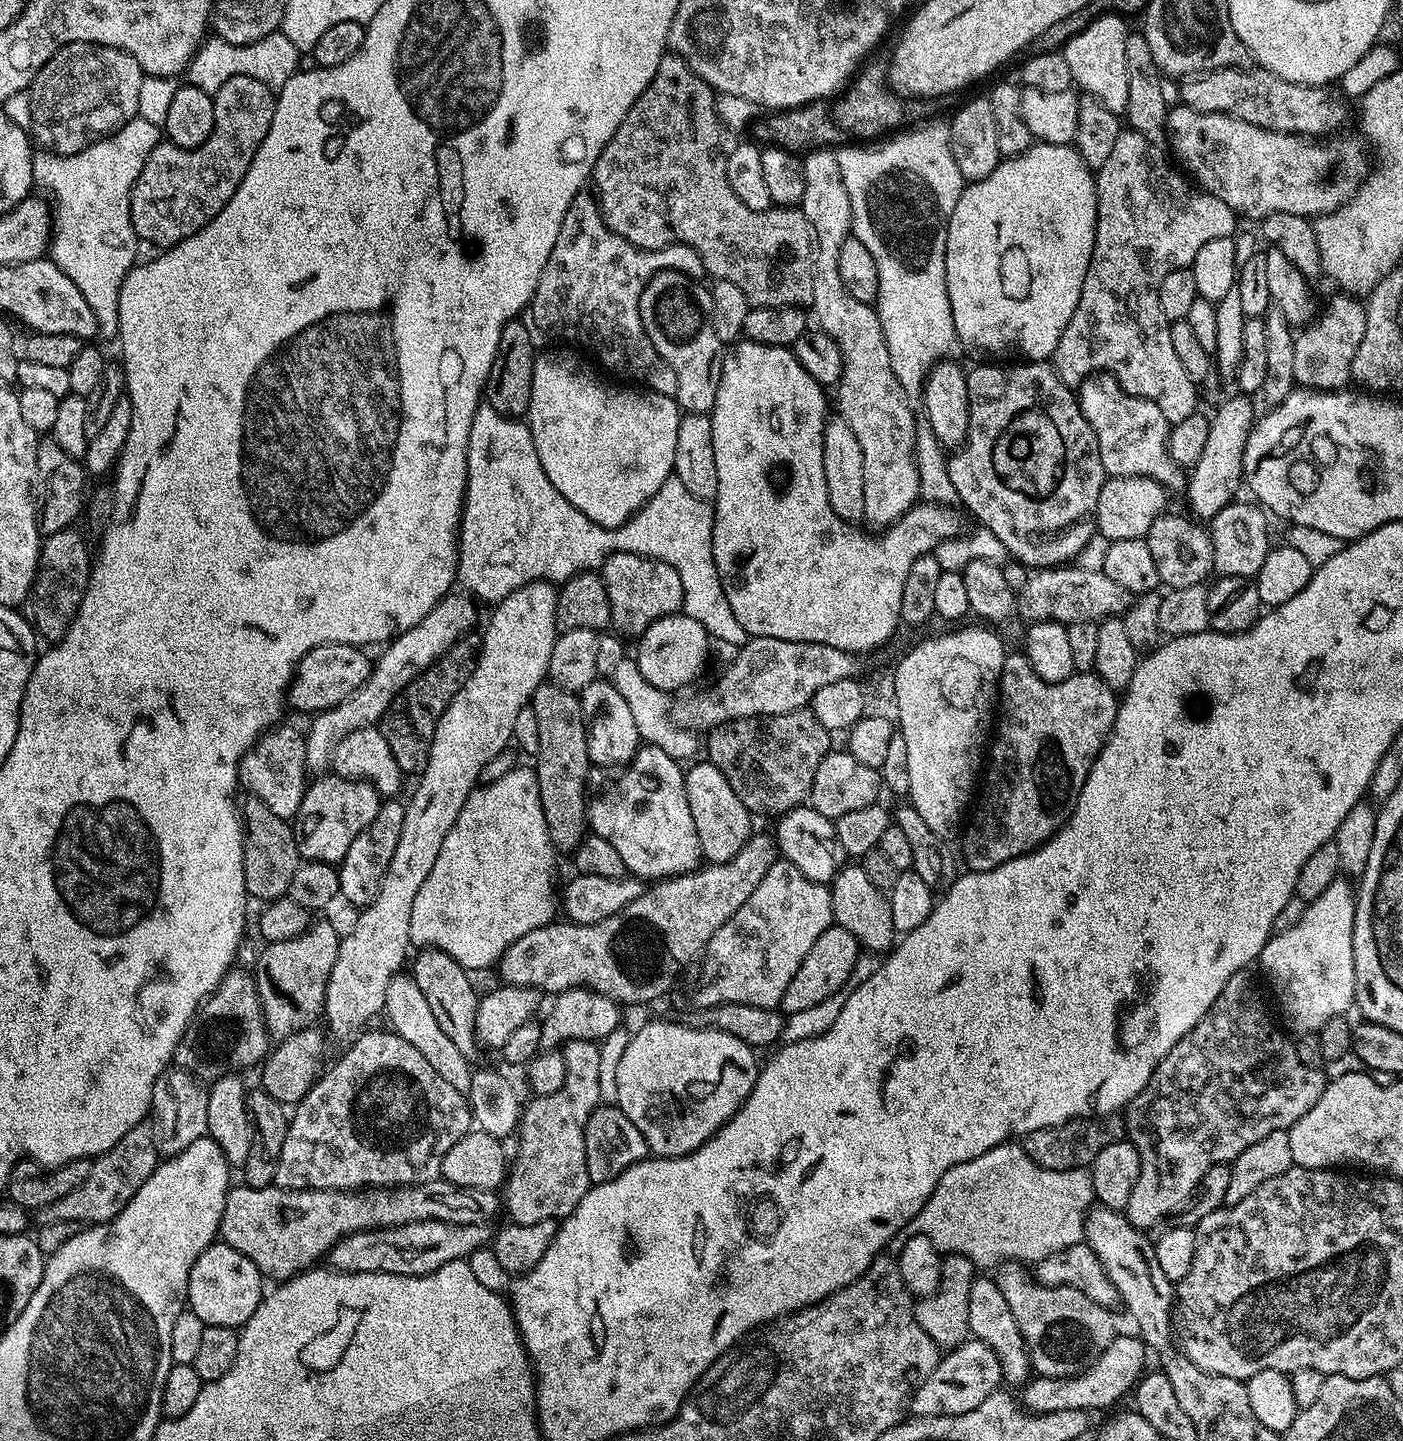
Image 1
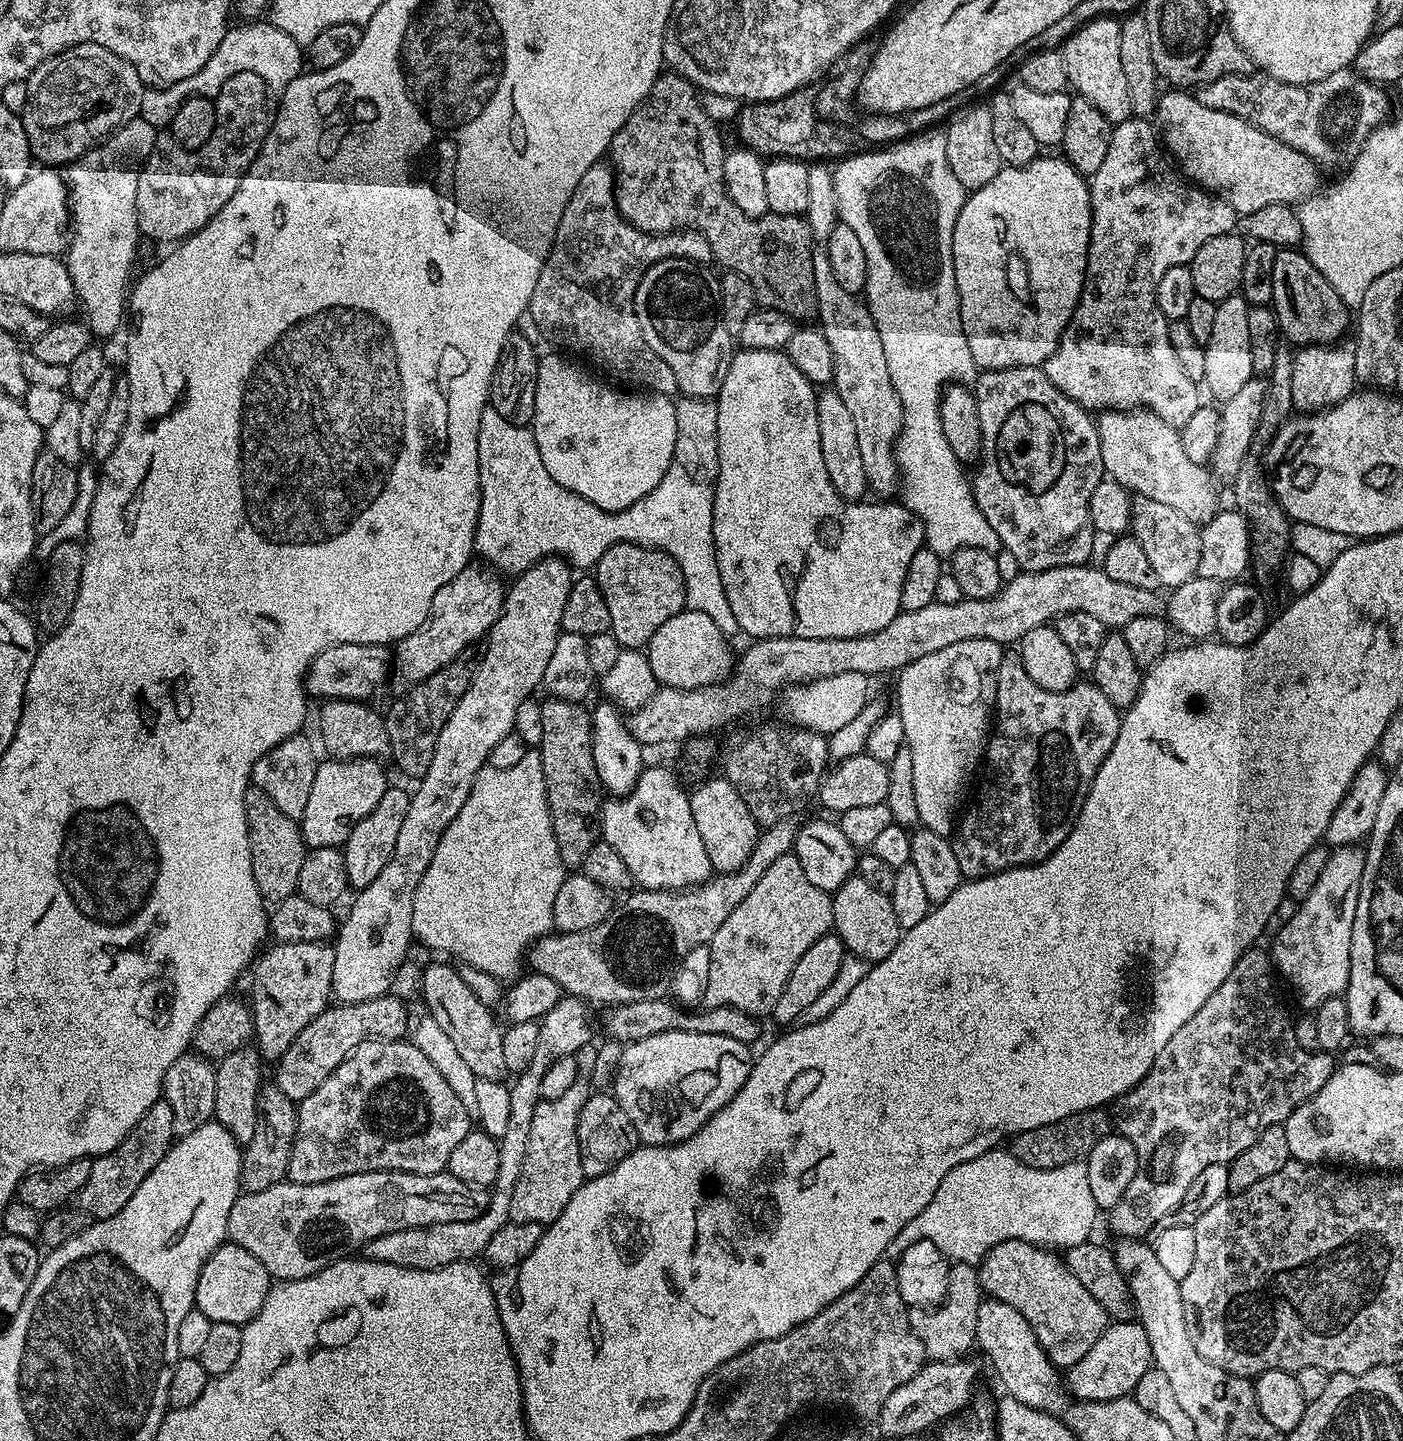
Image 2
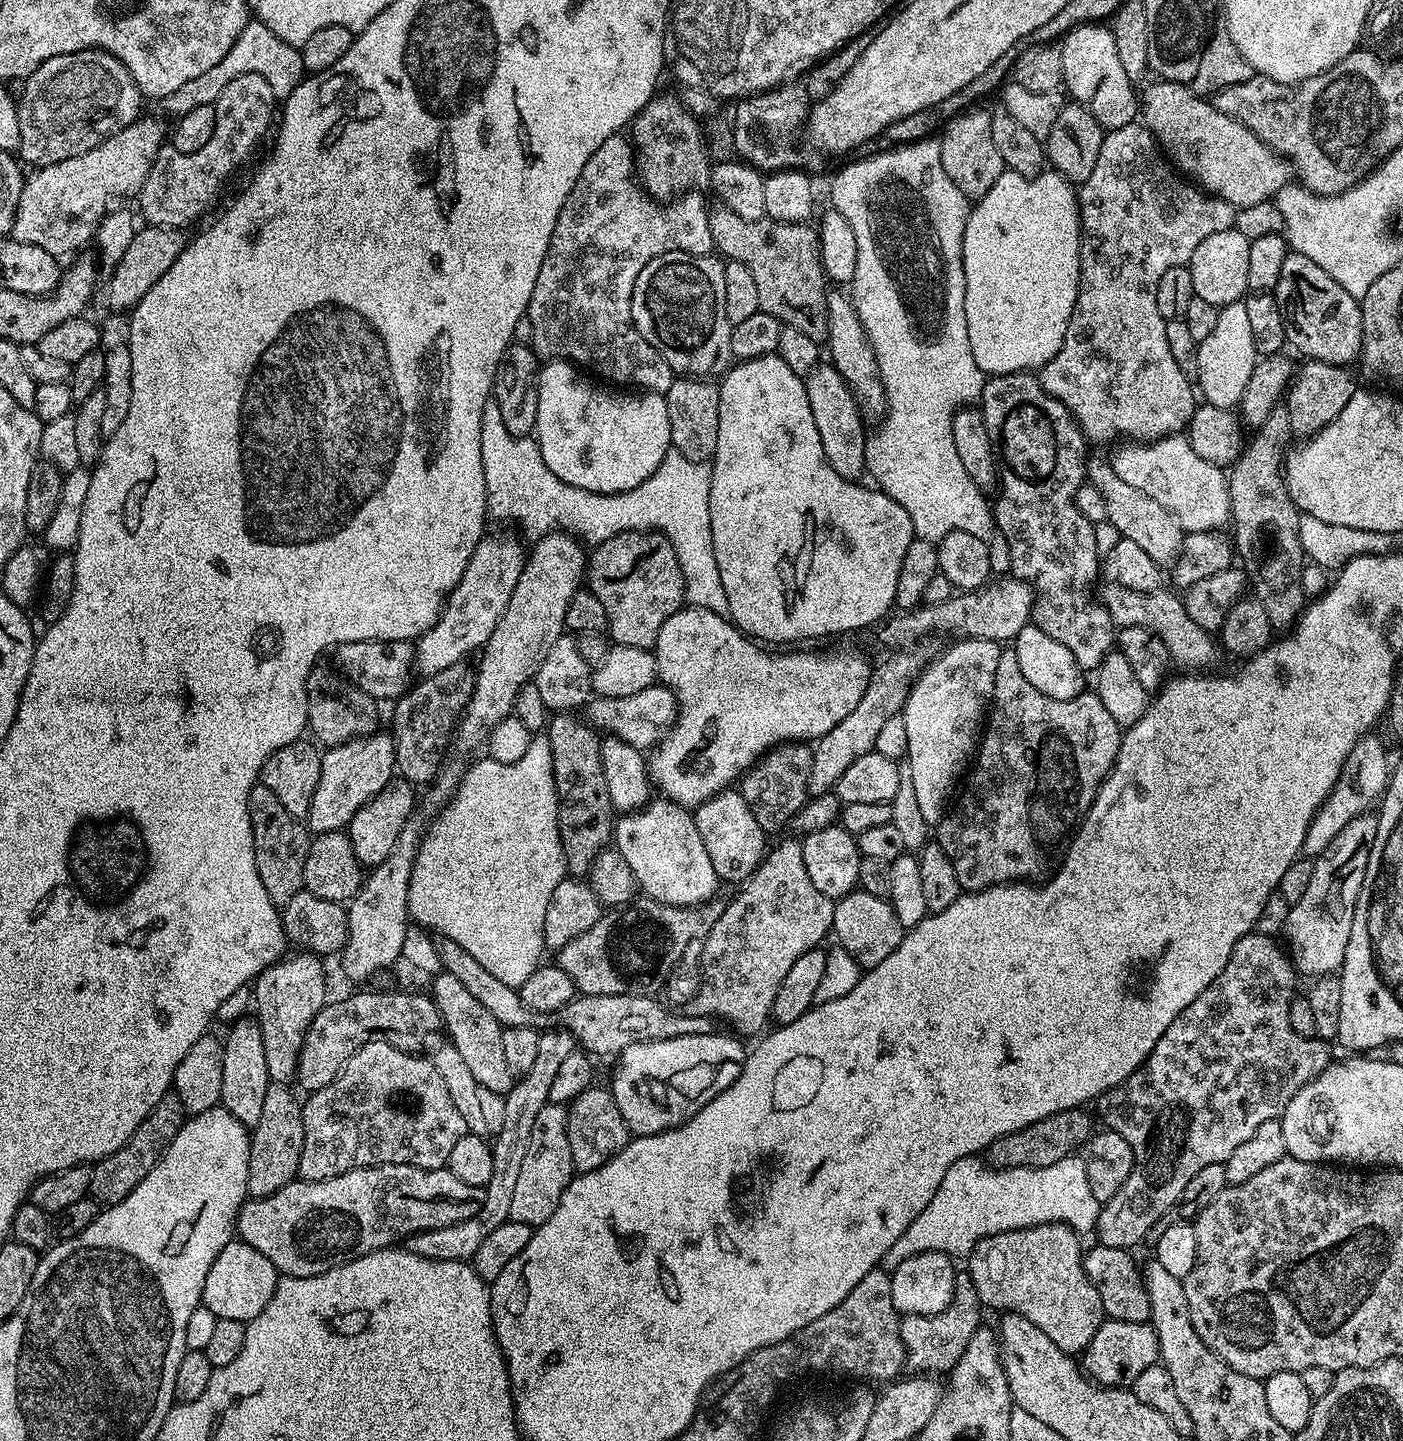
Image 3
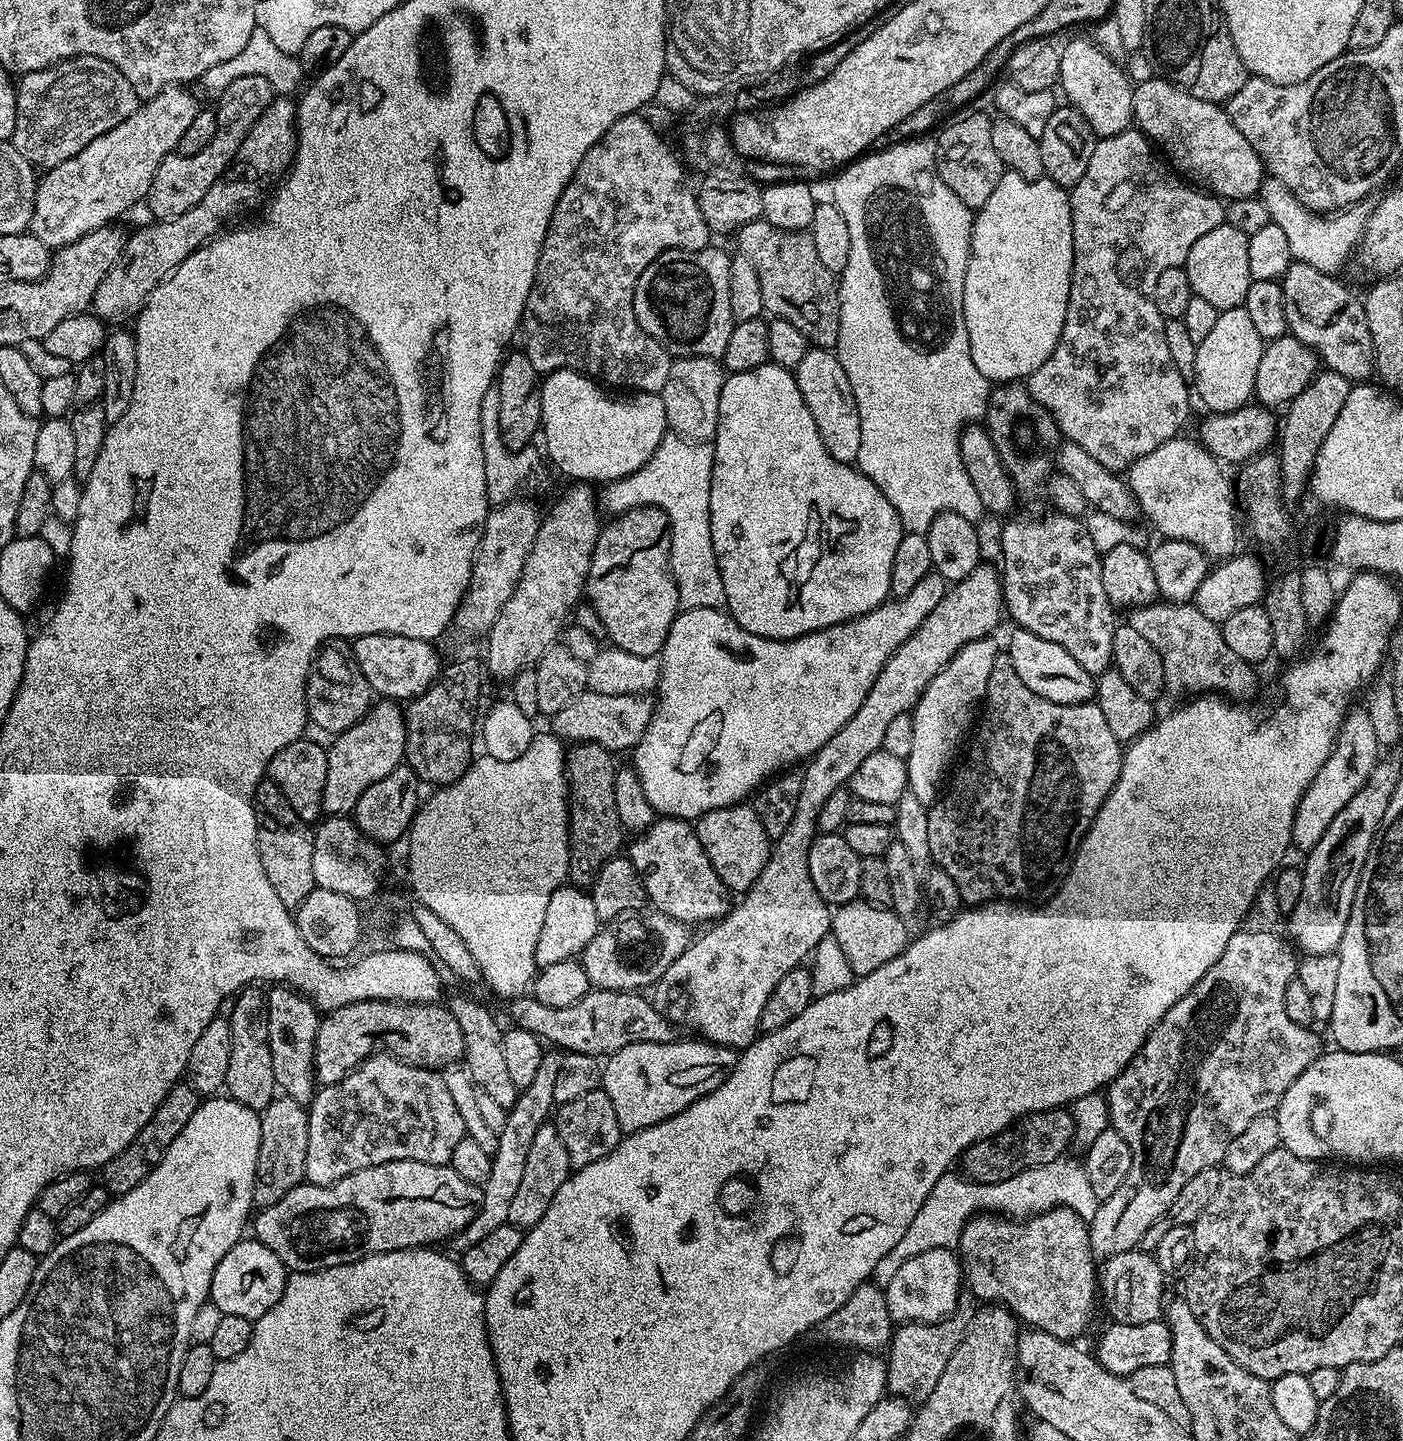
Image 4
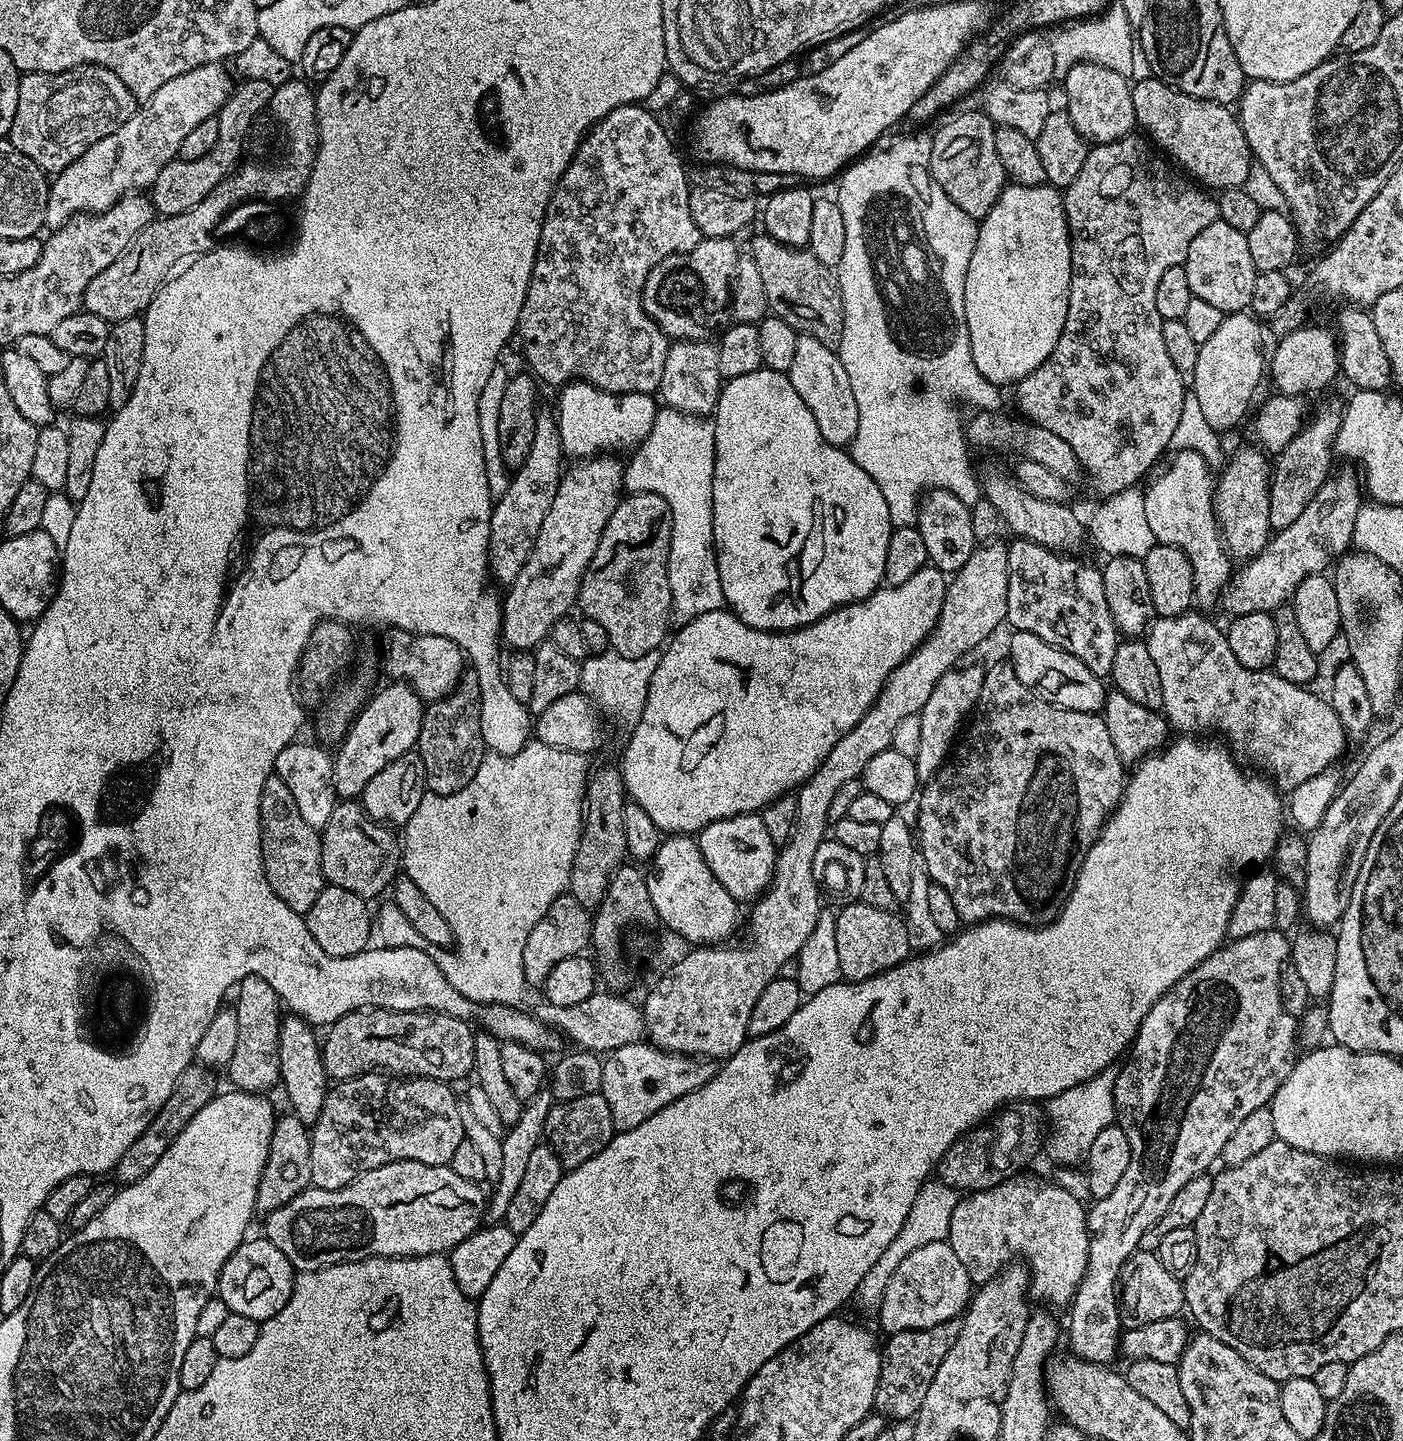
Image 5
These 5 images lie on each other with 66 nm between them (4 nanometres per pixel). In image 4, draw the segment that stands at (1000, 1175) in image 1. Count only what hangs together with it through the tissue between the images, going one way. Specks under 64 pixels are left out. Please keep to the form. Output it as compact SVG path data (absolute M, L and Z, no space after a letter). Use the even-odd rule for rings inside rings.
M1061 1158L1054 1162L1046 1162L1040 1168L1025 1168L997 1184L980 1184L970 1180L963 1174L949 1170L945 1172L930 1194L926 1194L926 1202L922 1202L922 1210L914 1214L914 1222L906 1229L906 1234L888 1253L882 1254L878 1266L873 1270L871 1279L881 1286L887 1286L890 1278L898 1274L898 1266L918 1254L926 1254L926 1250L935 1248L955 1249L960 1242L960 1235L966 1222L977 1214L1003 1214L1008 1218L1027 1218L1038 1212L1048 1212L1052 1208L1069 1208L1074 1210L1085 1222L1091 1222L1094 1214L1100 1209L1100 1200L1090 1187L1090 1178L1086 1178L1086 1170L1079 1159Z

